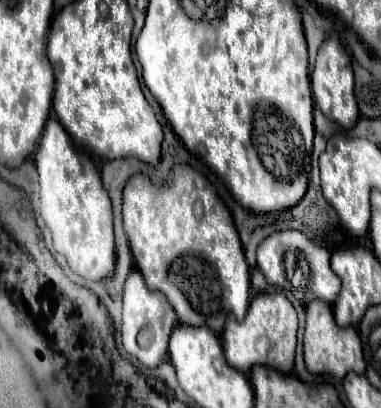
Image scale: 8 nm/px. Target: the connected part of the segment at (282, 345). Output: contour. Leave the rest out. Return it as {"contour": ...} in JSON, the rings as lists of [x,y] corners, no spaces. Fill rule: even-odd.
{"contour":[[[261,293],[257,295],[243,321],[227,319],[223,331],[223,351],[227,363],[239,371],[249,371],[253,365],[267,365],[281,373],[293,371],[295,359],[295,335],[297,335],[297,313],[291,301],[283,293]]]}

